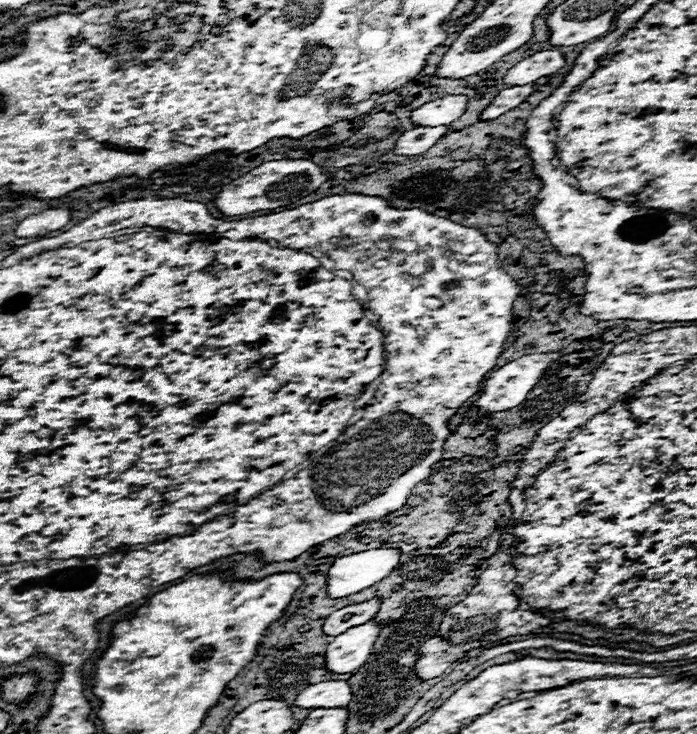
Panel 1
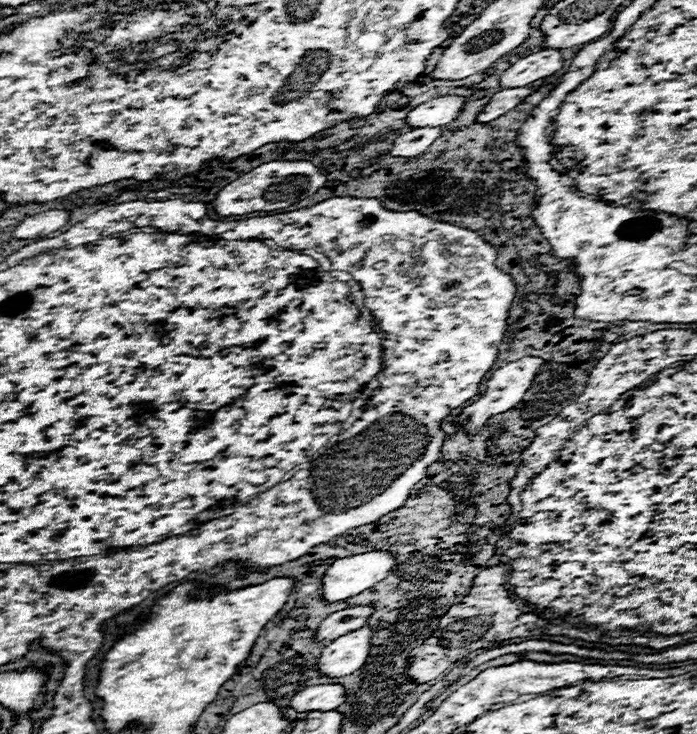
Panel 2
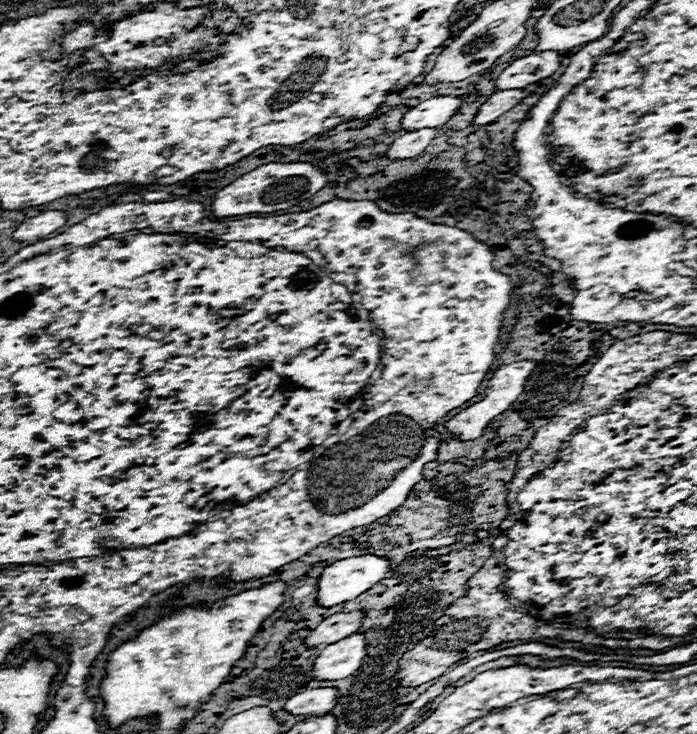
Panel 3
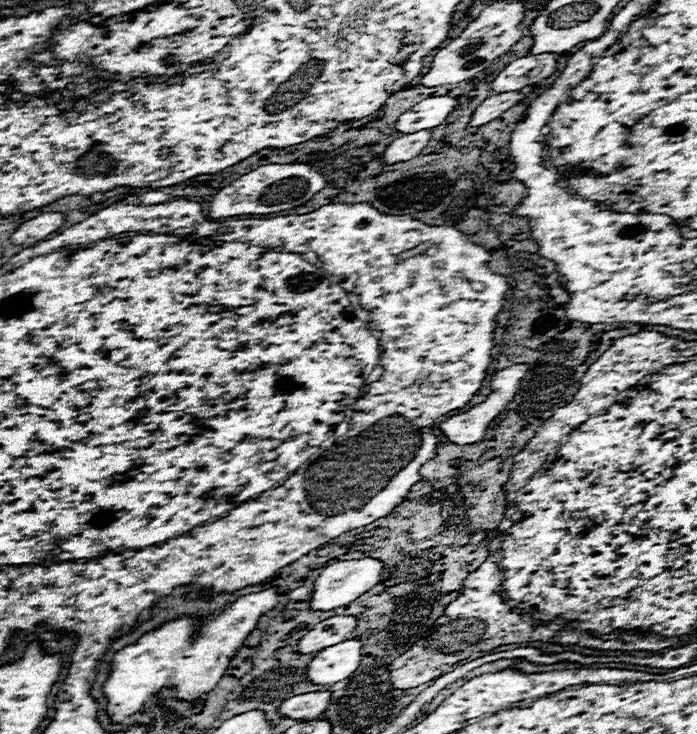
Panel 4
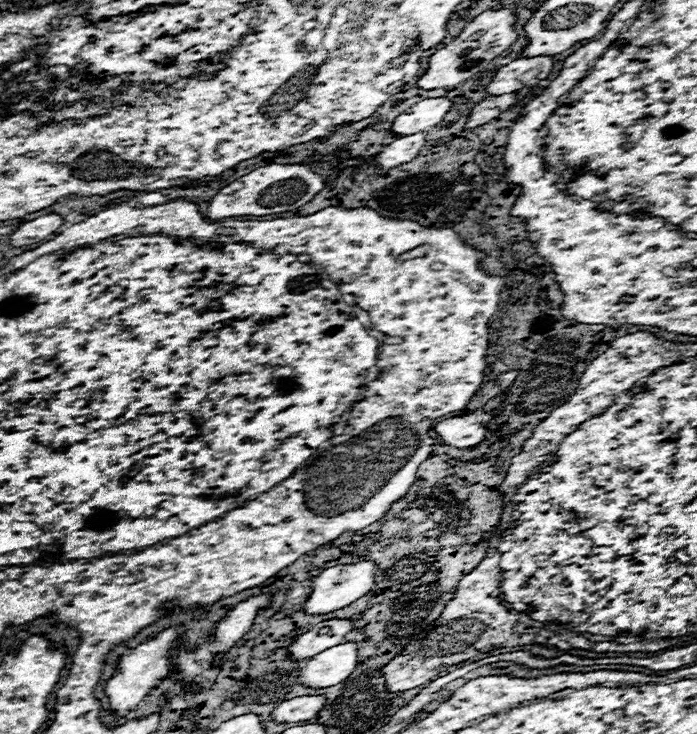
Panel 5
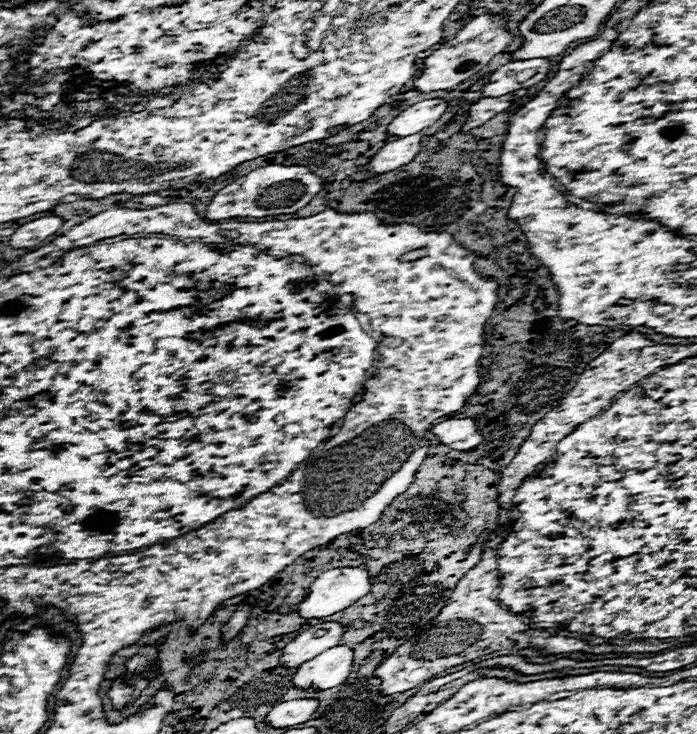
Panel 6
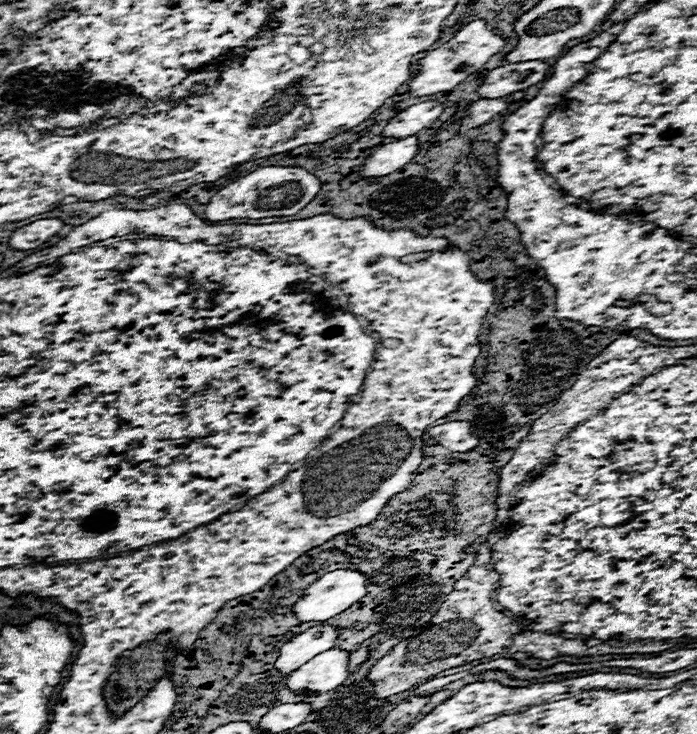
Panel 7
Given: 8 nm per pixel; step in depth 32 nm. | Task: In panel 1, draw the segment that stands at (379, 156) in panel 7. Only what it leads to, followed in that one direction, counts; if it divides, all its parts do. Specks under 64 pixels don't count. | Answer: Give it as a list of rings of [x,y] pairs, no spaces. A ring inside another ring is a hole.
[[[416,126],[398,138],[394,152],[398,156],[418,156],[426,152],[430,146],[434,146],[446,134],[446,130],[448,126],[436,126],[436,128]]]

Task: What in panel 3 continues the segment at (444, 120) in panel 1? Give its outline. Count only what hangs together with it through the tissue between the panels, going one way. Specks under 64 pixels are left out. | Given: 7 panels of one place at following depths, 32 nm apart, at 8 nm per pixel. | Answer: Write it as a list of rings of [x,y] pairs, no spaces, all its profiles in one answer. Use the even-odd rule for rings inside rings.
[[[436,96],[424,100],[402,116],[400,128],[408,132],[414,132],[416,128],[438,128],[454,116],[460,104],[462,102],[456,96]]]

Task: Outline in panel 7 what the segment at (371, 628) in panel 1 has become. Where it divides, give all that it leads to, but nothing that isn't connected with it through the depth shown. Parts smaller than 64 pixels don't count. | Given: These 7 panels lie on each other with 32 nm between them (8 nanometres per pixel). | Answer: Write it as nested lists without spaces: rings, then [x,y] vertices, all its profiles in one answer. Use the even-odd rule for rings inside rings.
[[[338,648],[326,650],[308,660],[298,670],[294,670],[286,680],[286,688],[294,694],[312,692],[314,696],[330,692],[348,678],[346,666],[348,666],[348,652],[342,652]]]

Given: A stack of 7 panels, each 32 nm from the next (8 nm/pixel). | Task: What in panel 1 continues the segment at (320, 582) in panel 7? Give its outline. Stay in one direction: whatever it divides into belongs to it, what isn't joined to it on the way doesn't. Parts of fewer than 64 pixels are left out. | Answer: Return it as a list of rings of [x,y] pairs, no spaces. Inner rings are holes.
[[[366,550],[338,558],[326,578],[326,592],[330,598],[344,598],[362,592],[384,580],[398,566],[398,550]]]

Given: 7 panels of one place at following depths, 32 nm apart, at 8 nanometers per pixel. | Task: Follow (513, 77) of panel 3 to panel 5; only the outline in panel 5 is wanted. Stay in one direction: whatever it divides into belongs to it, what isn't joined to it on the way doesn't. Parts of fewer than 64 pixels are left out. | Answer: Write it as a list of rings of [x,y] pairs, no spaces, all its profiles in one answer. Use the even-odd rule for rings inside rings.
[[[536,56],[536,58],[518,58],[510,64],[502,66],[492,82],[486,86],[490,96],[500,96],[508,92],[516,92],[520,88],[532,88],[540,80],[548,78],[552,72],[552,58],[550,56]]]

